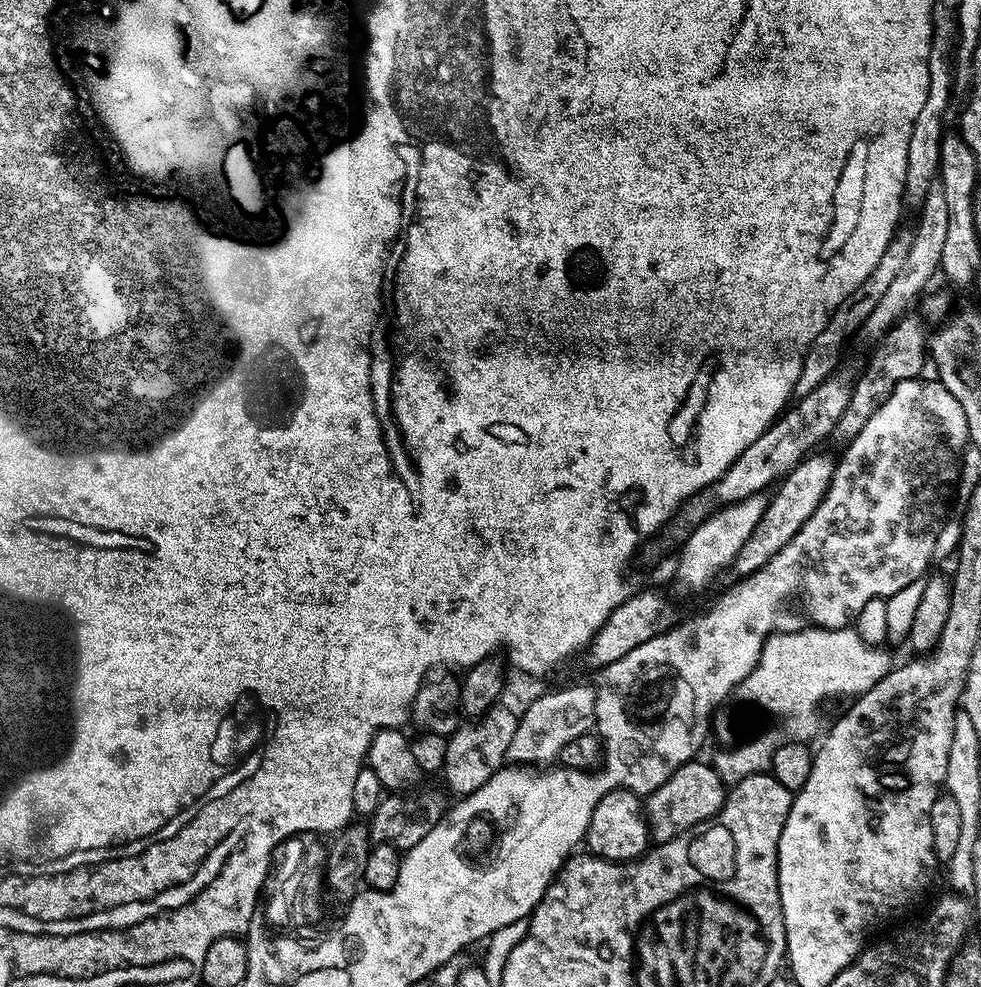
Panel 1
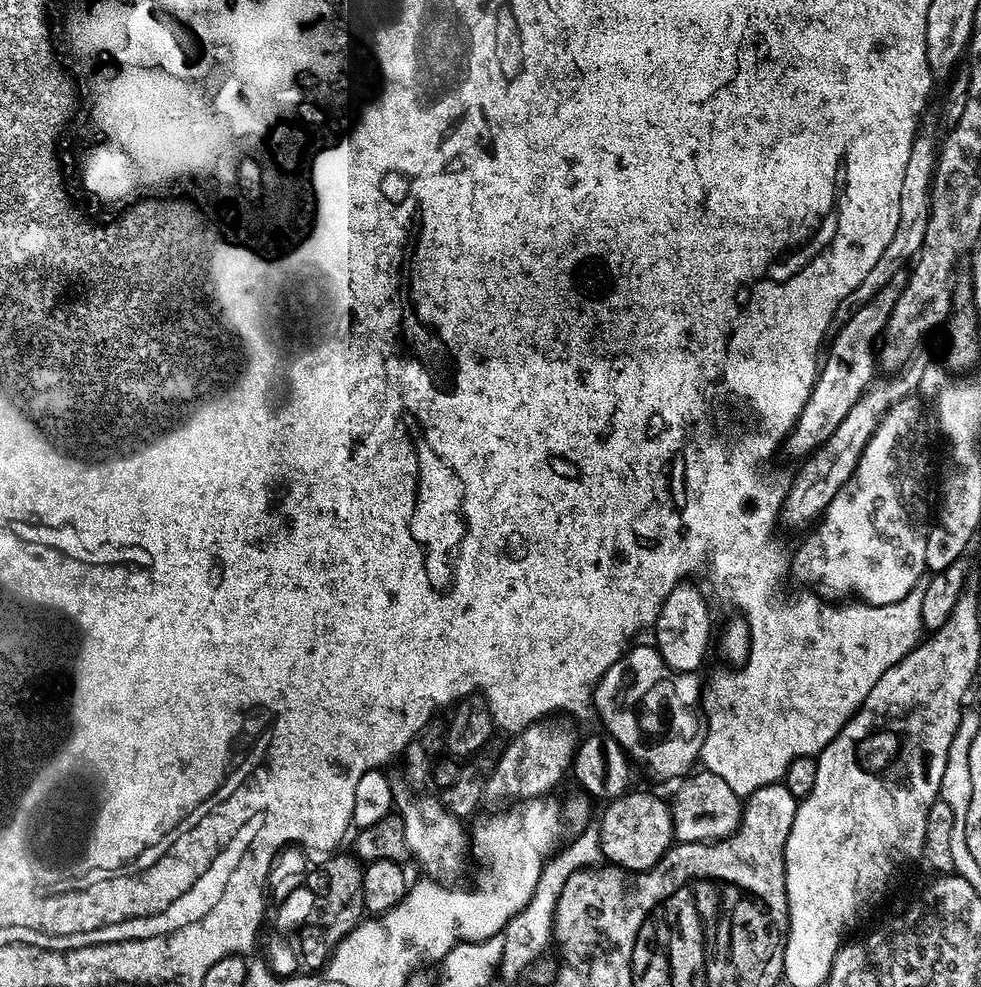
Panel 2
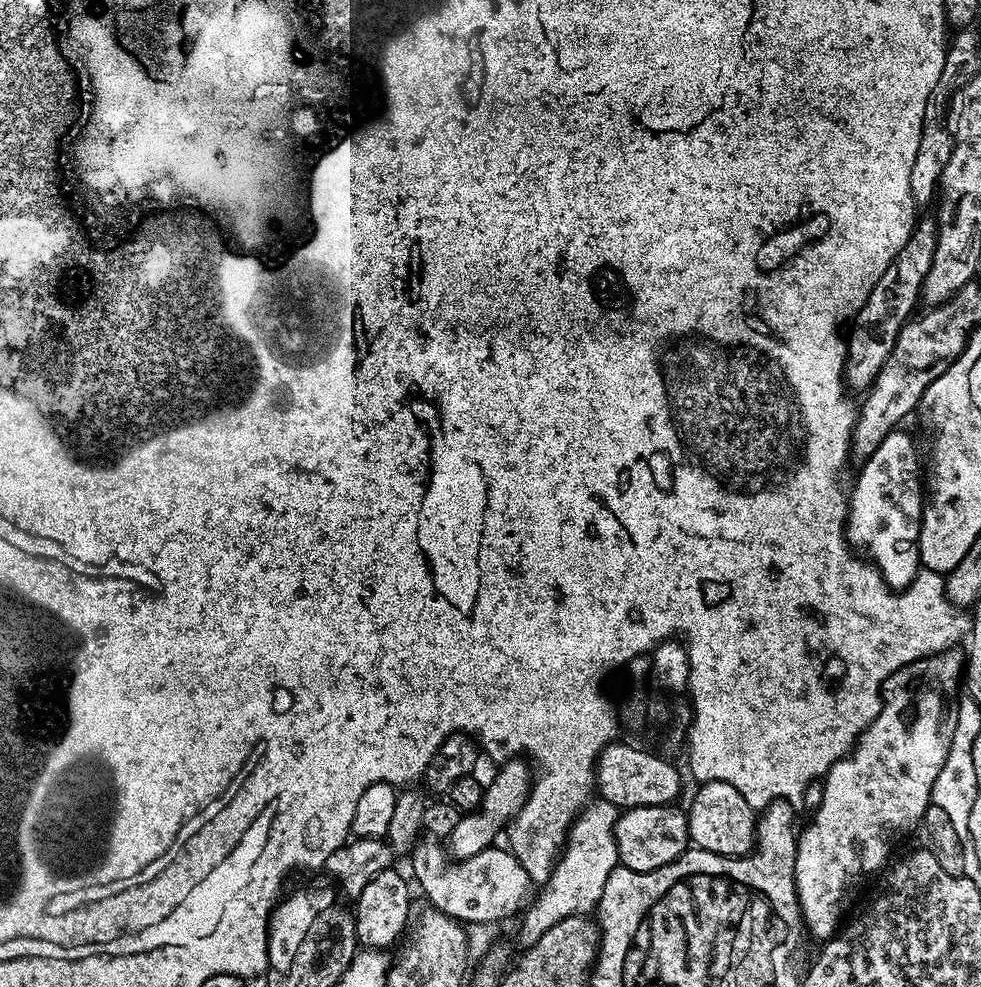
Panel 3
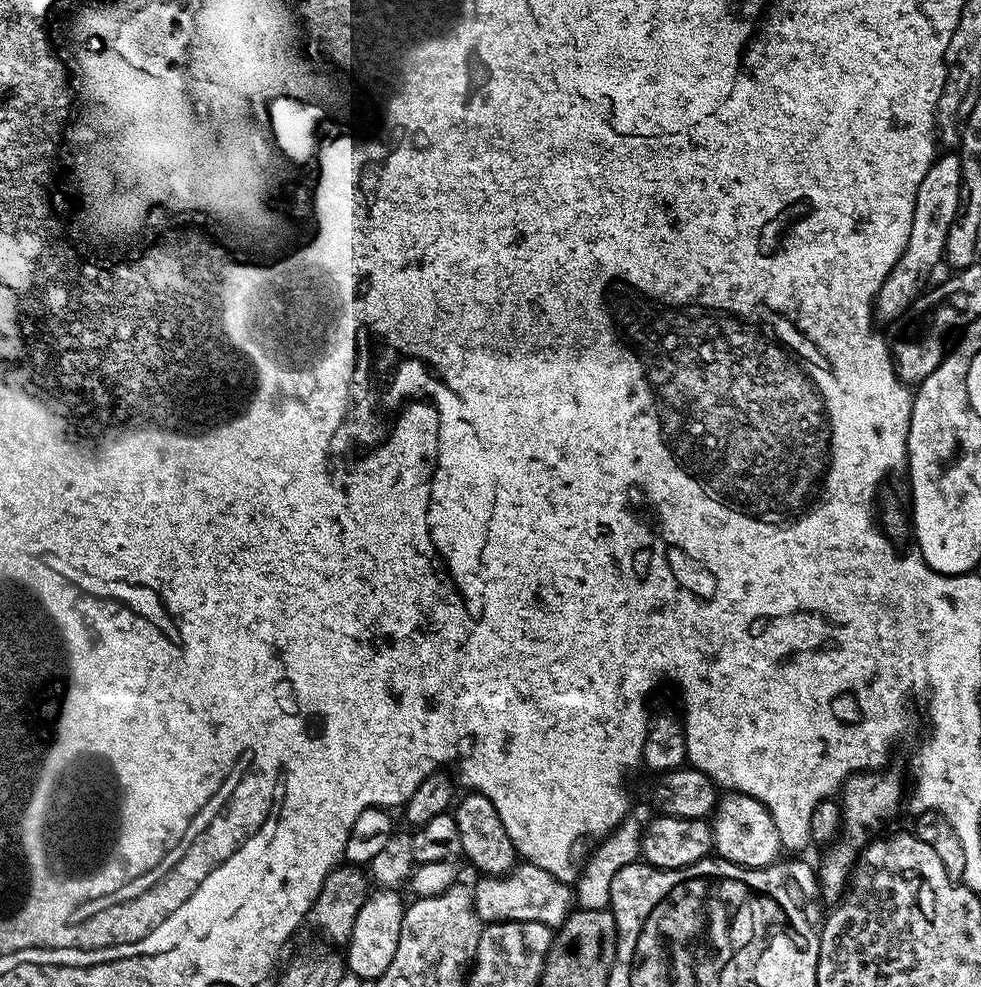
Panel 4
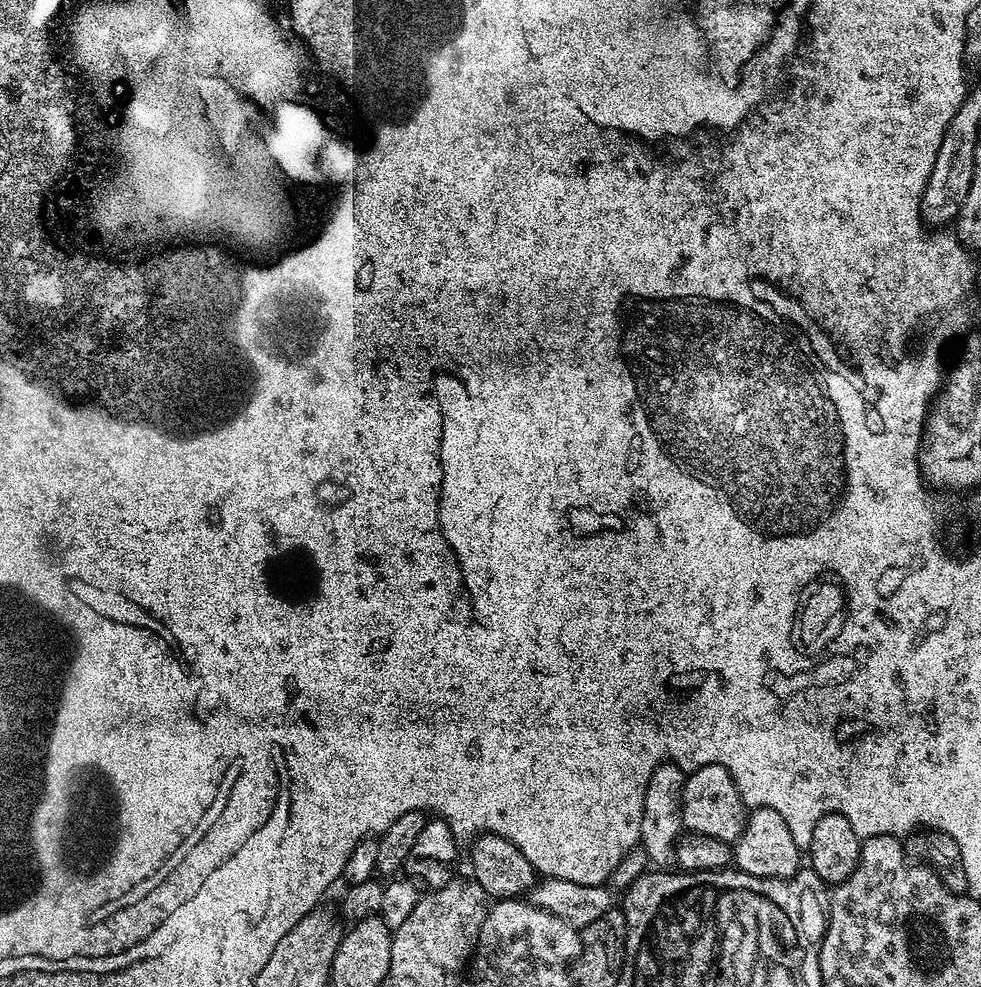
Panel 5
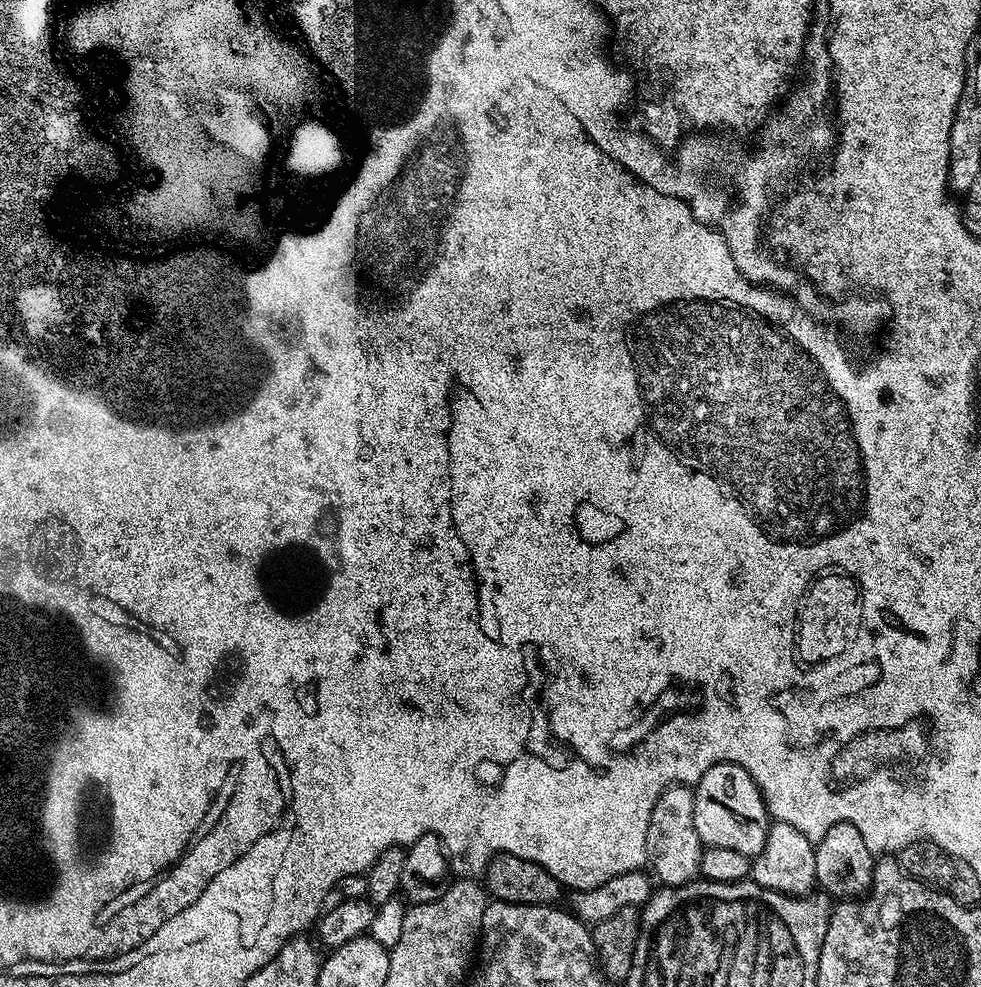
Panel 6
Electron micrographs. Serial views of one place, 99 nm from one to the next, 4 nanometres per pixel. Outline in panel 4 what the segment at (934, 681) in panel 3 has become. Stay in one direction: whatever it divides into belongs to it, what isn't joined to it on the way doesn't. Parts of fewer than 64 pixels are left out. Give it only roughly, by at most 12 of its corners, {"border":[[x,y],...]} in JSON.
{"border":[[865,770],[838,800],[844,837],[818,864],[820,894],[836,902],[850,884],[871,828],[900,808],[900,780]]}

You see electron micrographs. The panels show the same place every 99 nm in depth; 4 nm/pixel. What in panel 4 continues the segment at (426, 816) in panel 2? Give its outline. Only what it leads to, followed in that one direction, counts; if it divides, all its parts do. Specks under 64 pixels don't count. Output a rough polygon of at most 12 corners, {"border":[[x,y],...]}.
{"border":[[527,862],[475,885],[481,921],[542,922],[574,911],[573,885]]}

